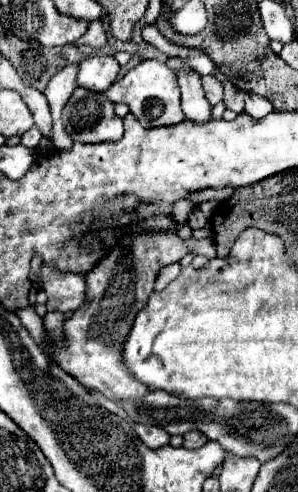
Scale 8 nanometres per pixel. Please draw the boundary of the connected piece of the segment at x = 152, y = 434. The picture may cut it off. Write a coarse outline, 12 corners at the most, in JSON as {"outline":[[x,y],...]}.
{"outline":[[133,424],[137,436],[149,446],[169,444],[169,434],[159,426]]}

